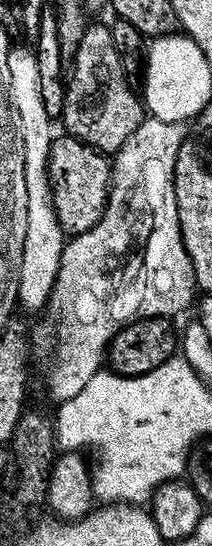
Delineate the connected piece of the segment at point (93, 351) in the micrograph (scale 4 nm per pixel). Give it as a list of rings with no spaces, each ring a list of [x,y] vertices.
[[[154,118],[143,119],[141,126],[129,134],[118,151],[120,157],[128,156],[128,160],[120,168],[118,165],[117,188],[124,192],[125,203],[135,204],[135,208],[121,209],[119,216],[123,220],[135,221],[132,224],[111,224],[108,228],[106,223],[100,222],[93,226],[91,232],[70,237],[69,242],[64,243],[61,270],[57,270],[57,282],[45,309],[46,315],[51,315],[55,323],[55,340],[51,336],[37,335],[33,340],[36,349],[39,347],[47,352],[52,351],[47,360],[47,392],[55,402],[73,398],[81,394],[85,386],[89,386],[91,379],[104,367],[105,353],[111,340],[128,322],[141,320],[145,316],[175,318],[178,312],[196,303],[193,262],[189,262],[189,254],[183,245],[175,201],[175,163],[188,131],[188,125],[183,122],[170,124]]]

